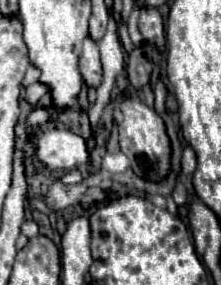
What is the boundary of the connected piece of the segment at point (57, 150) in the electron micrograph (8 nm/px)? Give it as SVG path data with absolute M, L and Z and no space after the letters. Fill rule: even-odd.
M52 127L36 137L38 157L50 169L72 171L90 161L90 151L86 139L68 131Z

